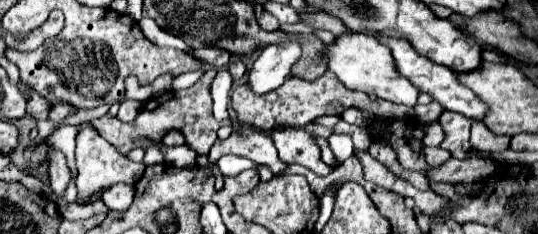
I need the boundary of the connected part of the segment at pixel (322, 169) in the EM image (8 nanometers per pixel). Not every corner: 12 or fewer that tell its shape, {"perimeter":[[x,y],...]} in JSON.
{"perimeter":[[276,126],[270,132],[278,157],[318,176],[330,174],[314,138]]}

